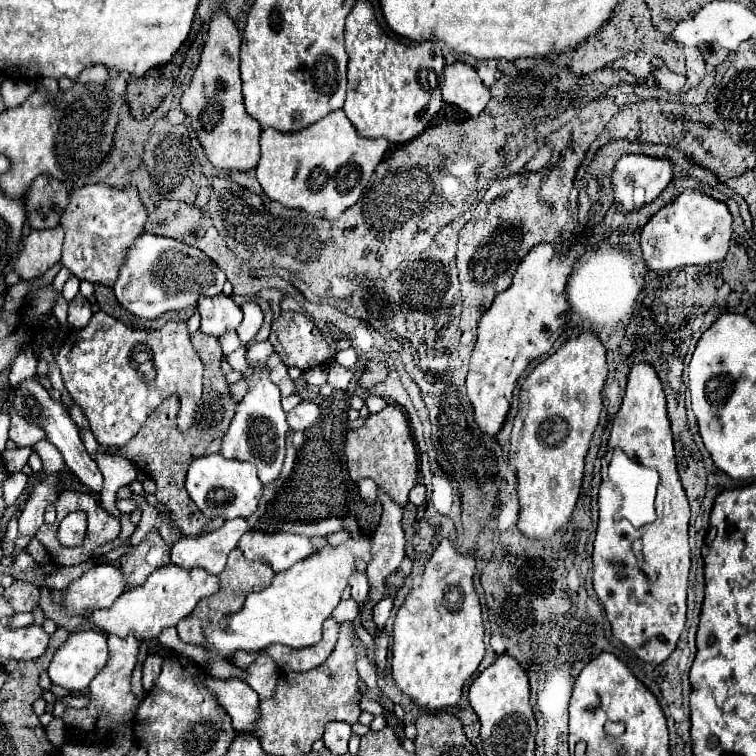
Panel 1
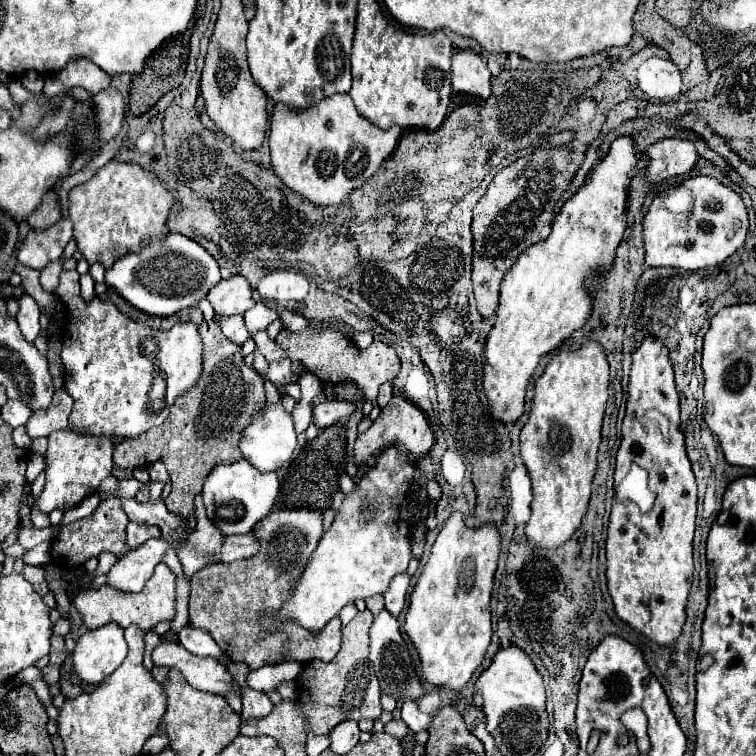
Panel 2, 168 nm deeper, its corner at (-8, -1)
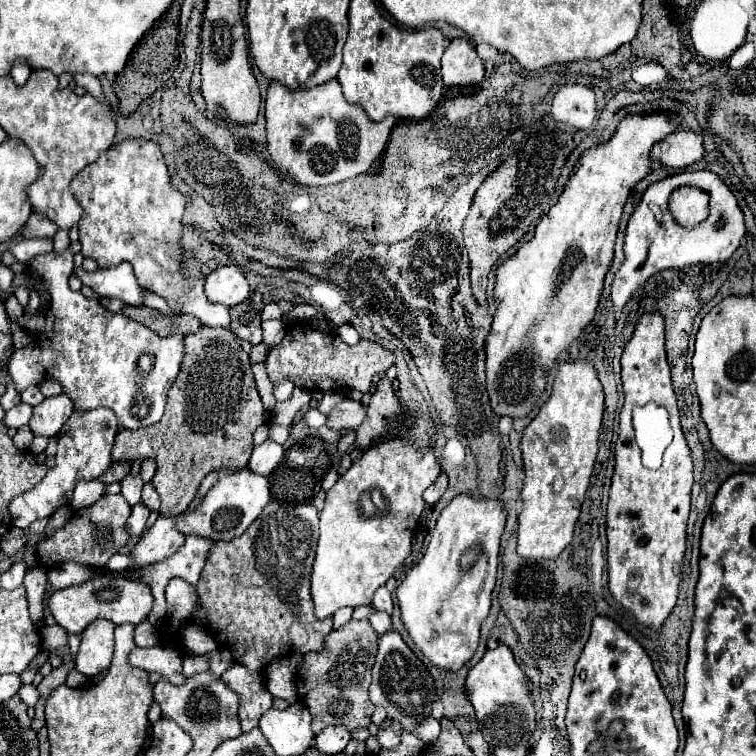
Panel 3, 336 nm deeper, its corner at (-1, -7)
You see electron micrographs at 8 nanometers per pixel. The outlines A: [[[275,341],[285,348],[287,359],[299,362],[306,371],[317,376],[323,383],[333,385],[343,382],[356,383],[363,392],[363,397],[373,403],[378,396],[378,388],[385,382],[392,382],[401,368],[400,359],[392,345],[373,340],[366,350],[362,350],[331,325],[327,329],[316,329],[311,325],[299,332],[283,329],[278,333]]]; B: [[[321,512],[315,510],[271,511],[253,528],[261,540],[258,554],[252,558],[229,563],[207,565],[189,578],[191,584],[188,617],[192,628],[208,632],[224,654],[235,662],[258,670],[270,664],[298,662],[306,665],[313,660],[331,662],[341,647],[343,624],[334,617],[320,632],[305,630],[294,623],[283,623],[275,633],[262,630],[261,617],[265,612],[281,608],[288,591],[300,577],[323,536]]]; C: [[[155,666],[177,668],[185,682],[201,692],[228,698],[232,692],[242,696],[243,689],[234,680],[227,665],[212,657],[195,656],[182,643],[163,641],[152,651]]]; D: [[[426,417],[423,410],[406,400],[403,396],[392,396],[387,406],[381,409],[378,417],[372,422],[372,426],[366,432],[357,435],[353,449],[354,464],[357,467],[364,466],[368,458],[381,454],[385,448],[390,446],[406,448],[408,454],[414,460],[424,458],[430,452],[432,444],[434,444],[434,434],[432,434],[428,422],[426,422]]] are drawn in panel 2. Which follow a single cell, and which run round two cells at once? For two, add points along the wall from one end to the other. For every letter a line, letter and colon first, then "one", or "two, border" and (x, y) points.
A: one
B: one
C: one
D: one

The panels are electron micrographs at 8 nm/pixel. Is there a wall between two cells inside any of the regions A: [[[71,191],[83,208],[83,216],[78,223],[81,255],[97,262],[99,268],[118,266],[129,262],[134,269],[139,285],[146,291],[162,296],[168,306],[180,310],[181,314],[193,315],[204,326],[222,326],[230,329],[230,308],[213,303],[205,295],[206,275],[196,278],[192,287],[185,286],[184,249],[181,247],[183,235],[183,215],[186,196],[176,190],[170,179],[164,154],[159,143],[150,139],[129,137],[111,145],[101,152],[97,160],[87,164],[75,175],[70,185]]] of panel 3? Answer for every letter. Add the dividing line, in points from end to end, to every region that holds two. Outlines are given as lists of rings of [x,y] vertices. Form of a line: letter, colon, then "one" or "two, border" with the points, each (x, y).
A: one

